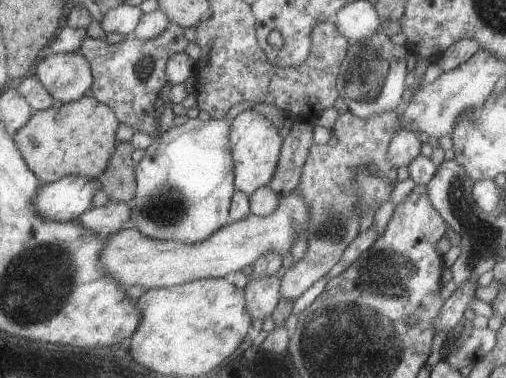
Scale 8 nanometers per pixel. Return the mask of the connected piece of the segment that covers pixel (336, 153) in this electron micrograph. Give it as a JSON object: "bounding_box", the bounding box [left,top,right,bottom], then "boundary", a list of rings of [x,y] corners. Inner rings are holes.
{"bounding_box":[283,108,401,300],"boundary":[[[342,108],[340,115],[332,127],[333,135],[339,142],[335,146],[319,145],[315,143],[312,147],[310,158],[306,163],[303,177],[296,193],[303,195],[305,201],[311,209],[311,236],[309,236],[309,249],[306,256],[288,269],[283,276],[283,296],[287,299],[298,300],[303,294],[312,288],[321,278],[324,278],[334,270],[334,266],[345,258],[348,248],[360,236],[360,211],[361,194],[359,184],[356,180],[363,170],[369,171],[372,175],[381,179],[386,179],[392,185],[396,182],[397,166],[389,159],[391,138],[401,126],[401,118],[396,111],[382,111],[370,116],[370,118],[360,118],[350,109]]]}

